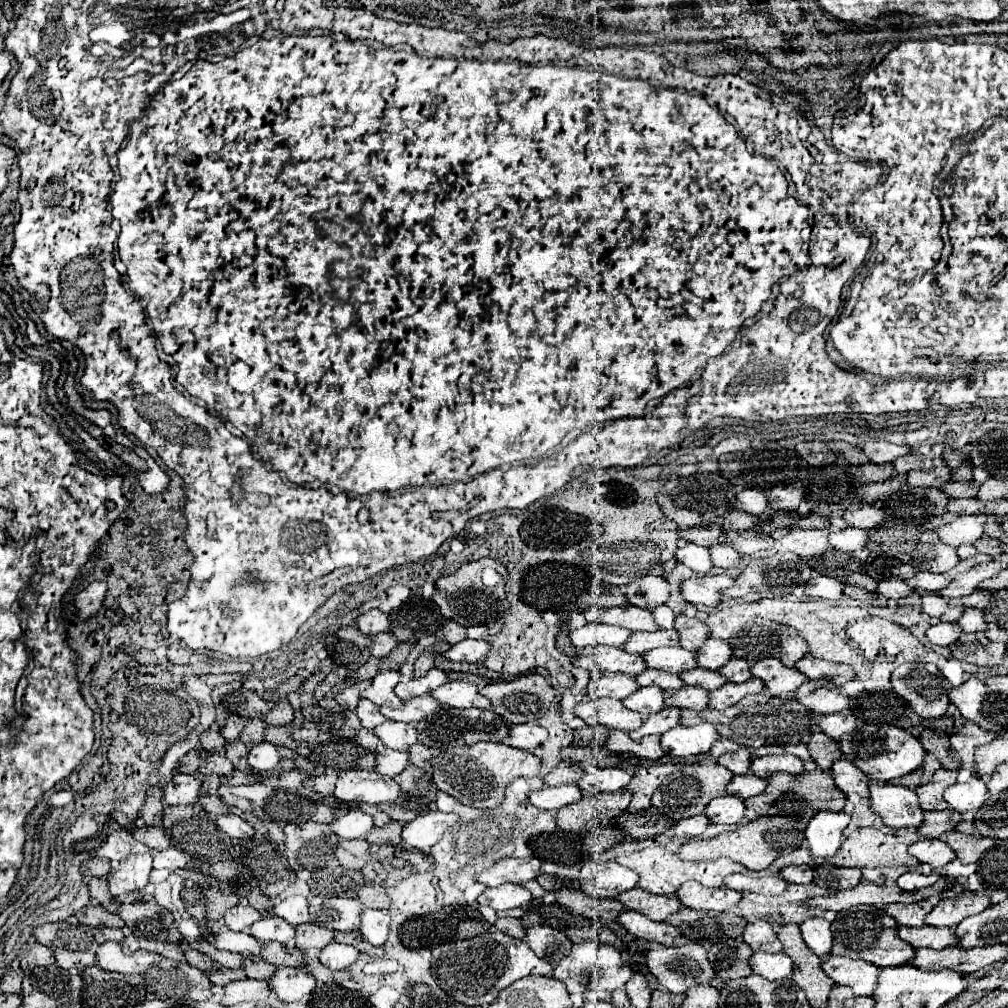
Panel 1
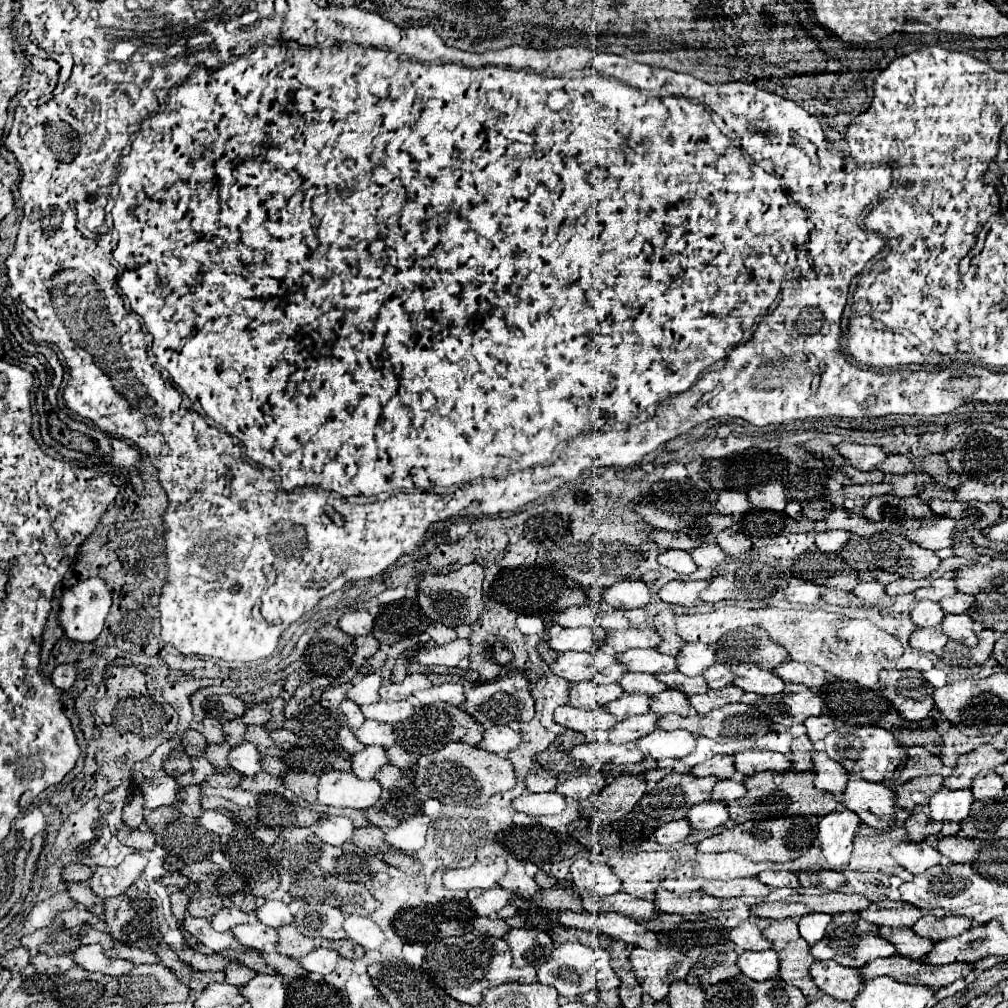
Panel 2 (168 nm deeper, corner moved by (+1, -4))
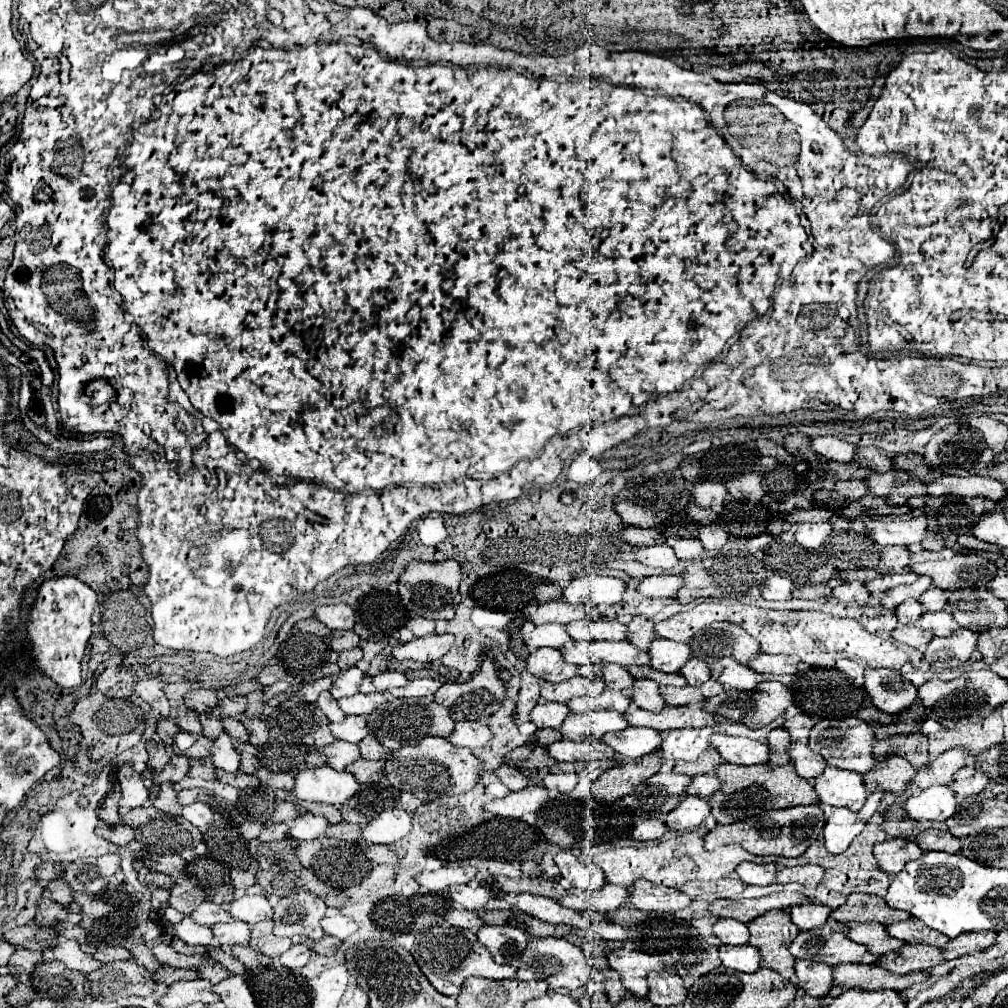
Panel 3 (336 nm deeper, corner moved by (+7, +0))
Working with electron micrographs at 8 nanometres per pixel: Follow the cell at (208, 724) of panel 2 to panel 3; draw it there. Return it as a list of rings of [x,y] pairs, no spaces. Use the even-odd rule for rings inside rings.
[[[182,709],[182,711],[178,711],[176,723],[178,723],[180,729],[186,731],[186,733],[194,733],[194,735],[200,735],[200,733],[202,733],[202,725],[200,725],[198,713],[192,711],[192,709]]]

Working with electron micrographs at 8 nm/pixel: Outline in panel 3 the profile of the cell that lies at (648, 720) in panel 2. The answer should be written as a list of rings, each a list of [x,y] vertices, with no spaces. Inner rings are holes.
[[[590,711],[580,715],[570,715],[560,733],[572,741],[586,741],[586,739],[602,739],[608,731],[622,731],[628,727],[628,721],[618,711]]]

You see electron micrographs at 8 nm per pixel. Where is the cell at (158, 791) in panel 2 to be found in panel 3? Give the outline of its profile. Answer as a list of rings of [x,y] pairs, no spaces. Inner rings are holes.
[[[124,765],[118,771],[118,781],[122,787],[122,799],[120,799],[122,809],[150,805],[150,789],[144,785],[144,779],[138,771]]]

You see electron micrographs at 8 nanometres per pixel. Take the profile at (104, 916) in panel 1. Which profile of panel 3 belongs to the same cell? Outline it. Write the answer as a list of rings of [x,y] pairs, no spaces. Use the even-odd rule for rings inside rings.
[[[42,899],[40,905],[38,905],[38,915],[36,915],[36,923],[40,925],[52,925],[52,923],[58,923],[58,921],[64,921],[68,919],[68,909],[62,907],[60,903],[52,901],[52,899]]]

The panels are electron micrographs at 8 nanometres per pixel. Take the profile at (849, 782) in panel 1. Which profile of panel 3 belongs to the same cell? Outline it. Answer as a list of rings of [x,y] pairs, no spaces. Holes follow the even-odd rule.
[[[792,743],[790,749],[788,749],[790,757],[792,757],[792,763],[796,767],[796,773],[800,777],[804,777],[806,781],[814,783],[816,777],[820,777],[826,769],[826,761],[820,753],[814,753],[808,745],[804,743]]]

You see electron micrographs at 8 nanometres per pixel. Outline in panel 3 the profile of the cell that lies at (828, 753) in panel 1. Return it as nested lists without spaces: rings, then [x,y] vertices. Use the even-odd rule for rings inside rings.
[[[774,729],[770,731],[768,737],[768,745],[770,745],[770,765],[788,765],[790,763],[790,755],[788,755],[788,747],[792,745],[792,739],[788,735],[786,729]]]

